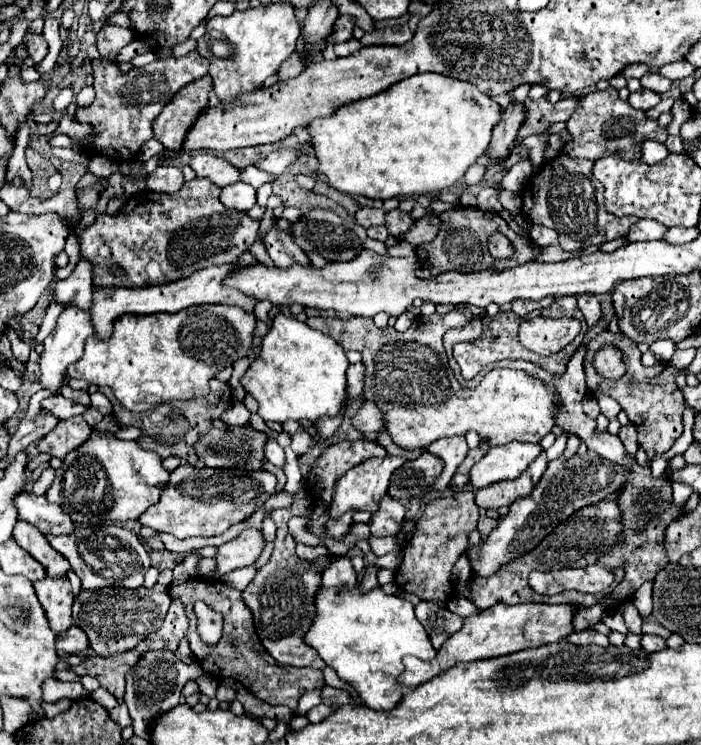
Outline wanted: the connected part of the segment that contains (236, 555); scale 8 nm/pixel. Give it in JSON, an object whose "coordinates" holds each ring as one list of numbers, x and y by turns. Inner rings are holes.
{"coordinates":[[246,529,242,531,234,541,228,541,218,547,218,553,214,557,216,569,210,575,202,575,202,579,208,581,220,581,226,573,252,565,264,549,264,539,260,529]]}

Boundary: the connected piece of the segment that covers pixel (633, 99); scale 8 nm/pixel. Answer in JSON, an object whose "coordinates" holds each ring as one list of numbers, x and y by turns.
{"coordinates":[[636,91,636,93,630,93,628,103,630,103,634,109,648,111,648,109,652,109,654,105,660,103,660,95,656,95,654,91]]}

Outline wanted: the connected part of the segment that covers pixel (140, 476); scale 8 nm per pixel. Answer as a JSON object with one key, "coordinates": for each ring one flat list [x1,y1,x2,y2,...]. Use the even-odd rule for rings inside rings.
{"coordinates":[[92,433,90,439,76,451,68,453,62,467,56,471,56,479,46,493,50,503,58,503,68,511,74,523,102,523,102,521,128,521,138,519,150,505,156,505,166,489,170,471,164,469,160,455,136,447,134,441,120,441,108,433]]}

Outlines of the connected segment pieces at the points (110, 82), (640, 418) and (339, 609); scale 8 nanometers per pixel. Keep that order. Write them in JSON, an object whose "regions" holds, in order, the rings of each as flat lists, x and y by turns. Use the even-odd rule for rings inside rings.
{"regions":[[[196,51,178,57,178,59,160,59,146,67,130,69,128,73,120,73,116,63,104,63,100,59,92,61,92,77,96,99,88,107,76,109,76,121,90,123,94,127,94,137,88,147,92,153,102,153,116,161,134,159,140,147,154,137,152,121,170,103,170,99,188,83,204,77,208,73,208,59,198,55]],[[602,331,600,335,596,335,596,339,592,339,588,343,588,351,586,351,586,363,584,363,584,371,586,371,586,387,592,395,598,393,606,393,612,399,616,399,620,403,620,407,626,411,628,419,636,425,638,429,638,443,644,447,648,459,654,459,656,455,666,453,672,443,682,435,682,411,684,411,684,395,676,385,676,377,684,371,684,369,676,369,670,363,656,363,654,367,644,367,640,361,640,349,638,345,628,339,622,333,612,333,612,331],[604,343,618,343,618,347,624,353,624,363,626,363,626,375,624,379,618,379,616,383,608,383,606,379,600,379,600,375,596,375,592,363,592,355,594,351,604,345]],[[380,587,364,595,358,589,342,593,320,589,316,607,316,619,304,639,308,639,342,681,358,691,360,699,364,697,362,701,370,709,392,711,402,701,404,687,400,687,398,677,404,671,402,659,406,655,416,655,424,661,436,655,424,627,414,615,414,605,404,597,386,595]]]}

